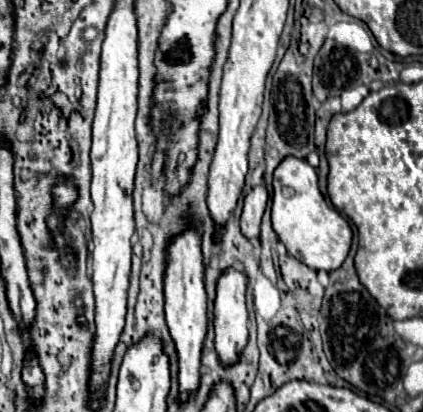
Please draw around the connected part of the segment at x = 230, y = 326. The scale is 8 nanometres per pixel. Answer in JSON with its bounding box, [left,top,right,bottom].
[215,267,247,363]

